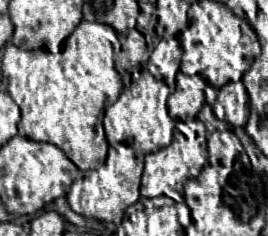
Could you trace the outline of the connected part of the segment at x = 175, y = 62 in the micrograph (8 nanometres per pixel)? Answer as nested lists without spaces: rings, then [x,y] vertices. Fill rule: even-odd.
[[[177,38],[160,40],[154,52],[150,54],[146,69],[150,74],[154,74],[154,78],[166,82],[170,89],[174,90],[182,53],[182,46]]]

